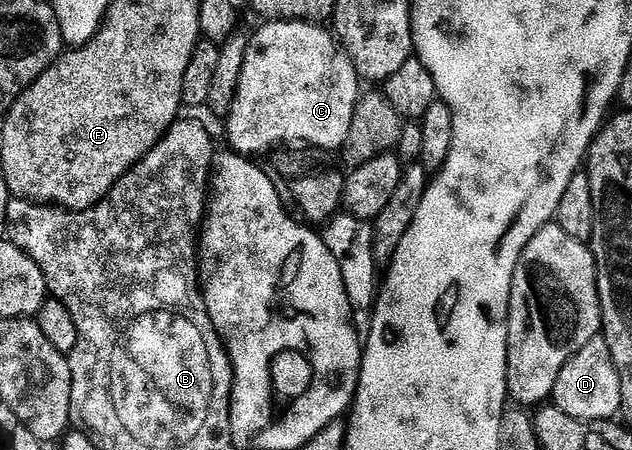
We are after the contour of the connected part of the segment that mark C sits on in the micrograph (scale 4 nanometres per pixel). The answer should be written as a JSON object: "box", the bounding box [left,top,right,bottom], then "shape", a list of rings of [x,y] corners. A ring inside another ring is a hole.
{"box":[225,21,360,157],"shape":[[[301,21],[267,22],[254,36],[249,36],[246,45],[244,69],[225,120],[226,131],[230,134],[229,146],[237,154],[247,157],[258,157],[254,155],[269,152],[279,145],[294,145],[290,144],[294,142],[323,152],[337,152],[348,137],[348,129],[352,129],[352,117],[360,98],[358,86],[360,80],[354,66],[325,26]]]}

